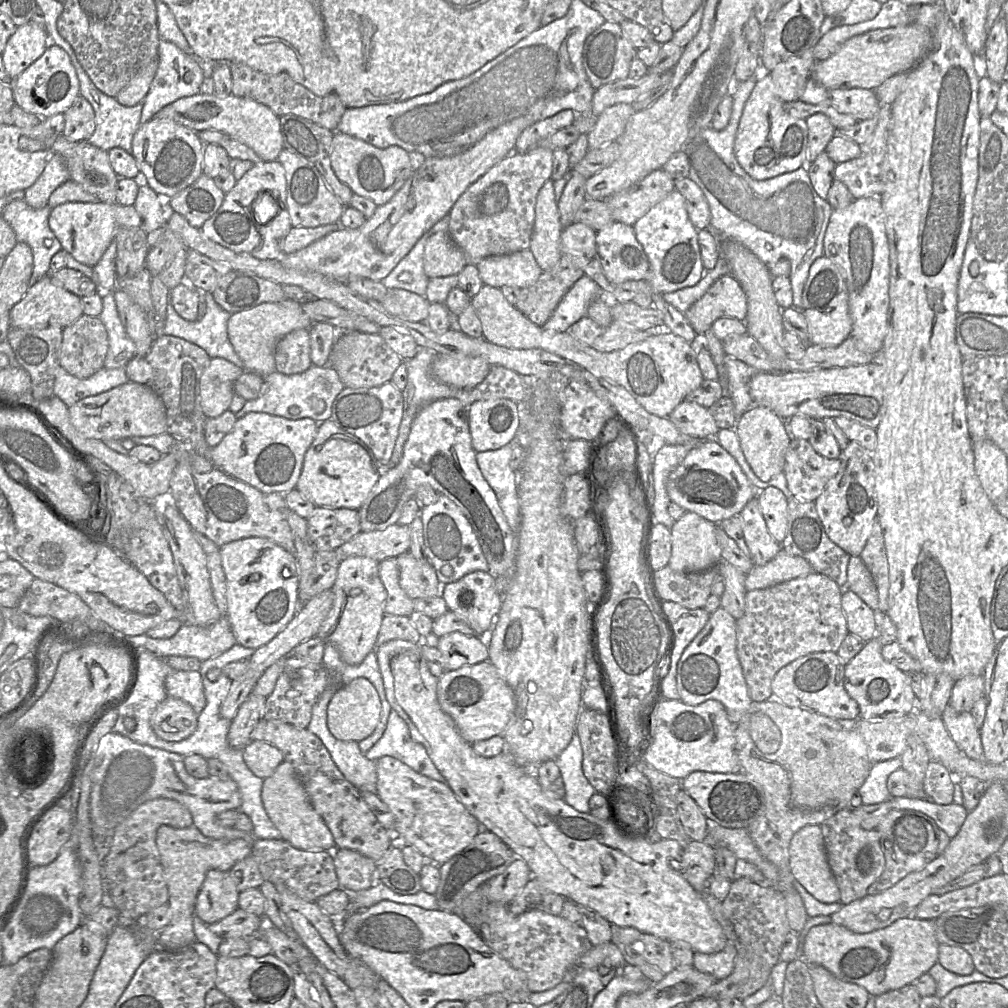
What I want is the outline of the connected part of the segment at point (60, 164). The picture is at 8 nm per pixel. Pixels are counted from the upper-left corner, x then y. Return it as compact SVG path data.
M53 153L37 180L24 190L24 200L30 207L40 209L47 205L52 192L69 179L65 159L59 153Z

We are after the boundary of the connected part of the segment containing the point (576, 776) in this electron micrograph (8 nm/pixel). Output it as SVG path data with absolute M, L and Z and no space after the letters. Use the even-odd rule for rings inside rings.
M575 733L555 762L565 786L564 801L579 812L589 813L589 800L596 790L583 773L582 759L580 738Z

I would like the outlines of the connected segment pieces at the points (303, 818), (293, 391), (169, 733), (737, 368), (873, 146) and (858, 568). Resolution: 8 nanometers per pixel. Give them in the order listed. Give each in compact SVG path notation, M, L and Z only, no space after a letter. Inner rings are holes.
M284 760L271 776L263 780L261 798L268 817L283 840L300 850L334 851L334 838L322 817L313 808L290 762Z
M312 365L303 373L293 375L285 375L274 371L264 376L263 381L268 382L270 391L263 396L258 396L254 400L246 401L243 408L235 413L237 419L249 412L263 412L291 420L311 418L314 421L325 421L331 417L332 405L335 398L345 388L338 373L329 365L323 367ZM312 397L318 397L325 402L325 409L323 412L316 413L312 409L310 404Z
M167 696L154 710L151 727L160 739L178 742L194 733L198 716L187 702Z
M725 354L724 365L727 372L727 394L733 401L736 422L753 405L749 392L751 378L760 373L754 367Z
M881 105L871 139L860 145L860 155L835 165L834 179L844 183L854 199L879 196L883 191L882 164L887 151L890 105Z
M859 556L850 557L846 587L857 594L872 610L879 610L876 585L870 571Z

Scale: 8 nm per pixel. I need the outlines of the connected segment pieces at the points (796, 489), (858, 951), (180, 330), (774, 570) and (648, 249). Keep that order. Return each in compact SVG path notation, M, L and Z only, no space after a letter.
M792 439L785 454L783 473L794 497L815 500L827 483L842 469L842 460L818 454L808 440Z
M914 917L895 921L888 927L869 933L854 933L851 930L827 923L815 926L807 933L803 942L802 958L809 965L820 965L838 979L865 988L870 996L877 997L886 992L903 988L914 983L938 963L939 942L936 938L935 920L922 920Z
M212 292L206 293L205 298L207 304L206 313L200 319L200 308L198 306L199 320L196 321L188 321L182 318L169 302L166 319L162 324L160 324L160 333L183 338L204 349L211 358L223 358L240 368L244 368L243 361L235 352L228 338L227 323L232 314L217 304Z
M782 549L763 566L754 566L745 576L745 588L748 591L768 588L782 582L804 577L814 572L803 558L787 554Z
M676 189L669 193L663 200L649 209L634 224L636 238L642 245L648 258L650 272L647 282L655 293L669 293L685 287L697 284L705 274L706 270L702 263L700 248L698 244L698 230L691 223L685 206L683 195Z

